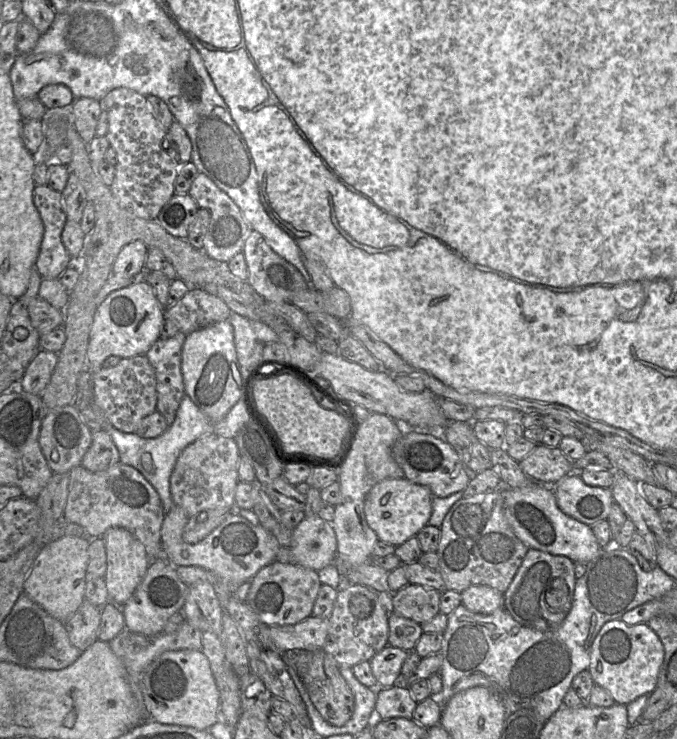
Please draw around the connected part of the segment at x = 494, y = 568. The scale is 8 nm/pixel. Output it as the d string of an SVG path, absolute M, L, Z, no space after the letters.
M504 488L462 497L446 514L436 551L438 571L446 590L461 593L471 586L482 585L504 594L511 584L529 548L515 535L507 520Z

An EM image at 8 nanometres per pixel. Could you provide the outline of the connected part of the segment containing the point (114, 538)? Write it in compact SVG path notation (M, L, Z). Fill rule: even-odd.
M110 528L101 538L106 550L104 576L109 599L121 607L132 596L150 565L144 545L123 528Z

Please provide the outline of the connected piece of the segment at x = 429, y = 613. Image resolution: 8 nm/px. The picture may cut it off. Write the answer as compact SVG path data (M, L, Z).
M408 583L390 594L390 611L423 624L440 613L440 596L441 592L433 588Z

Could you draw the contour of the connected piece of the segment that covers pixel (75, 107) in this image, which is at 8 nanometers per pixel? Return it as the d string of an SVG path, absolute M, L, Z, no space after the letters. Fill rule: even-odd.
M77 98L71 105L72 123L86 144L96 136L101 111L100 101L92 98Z

